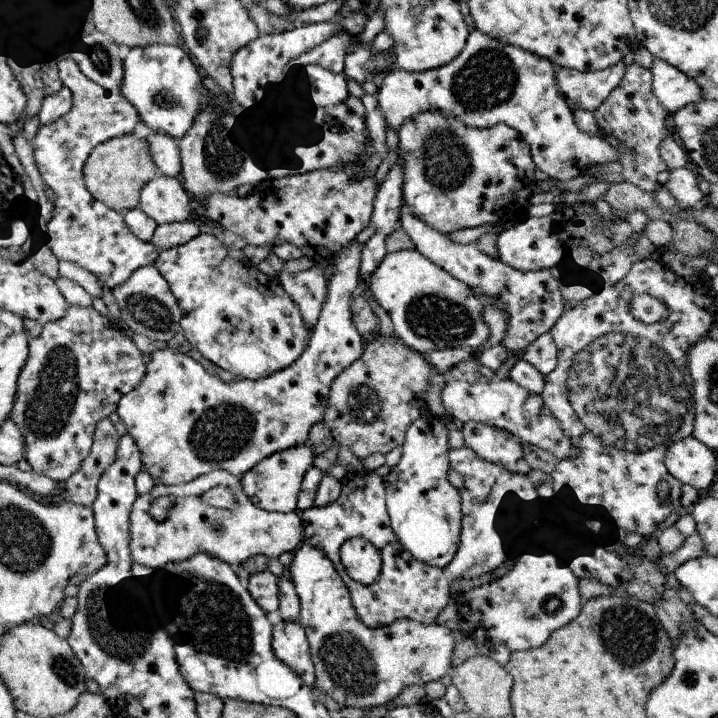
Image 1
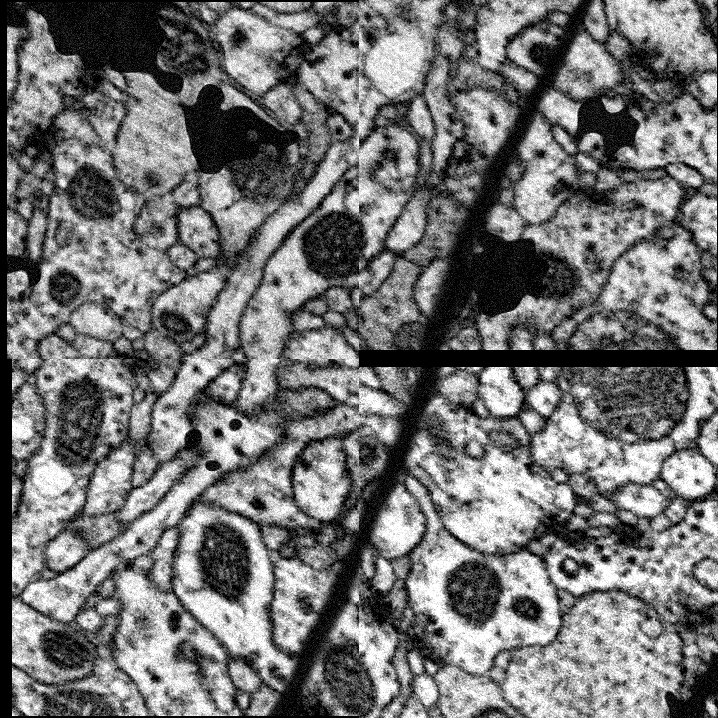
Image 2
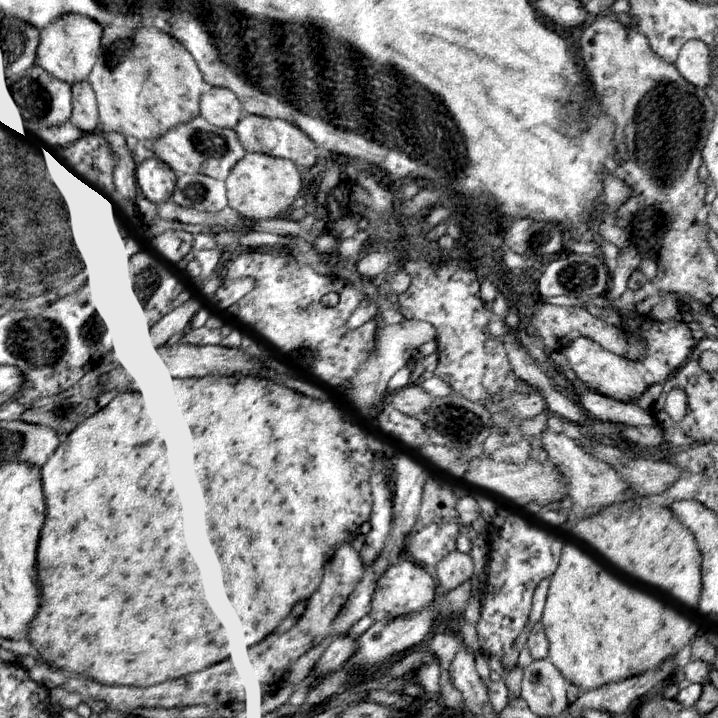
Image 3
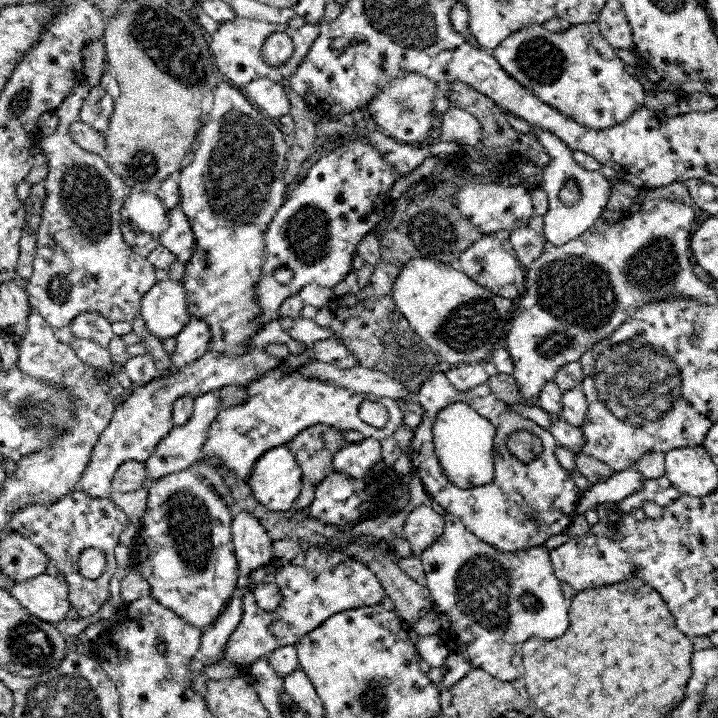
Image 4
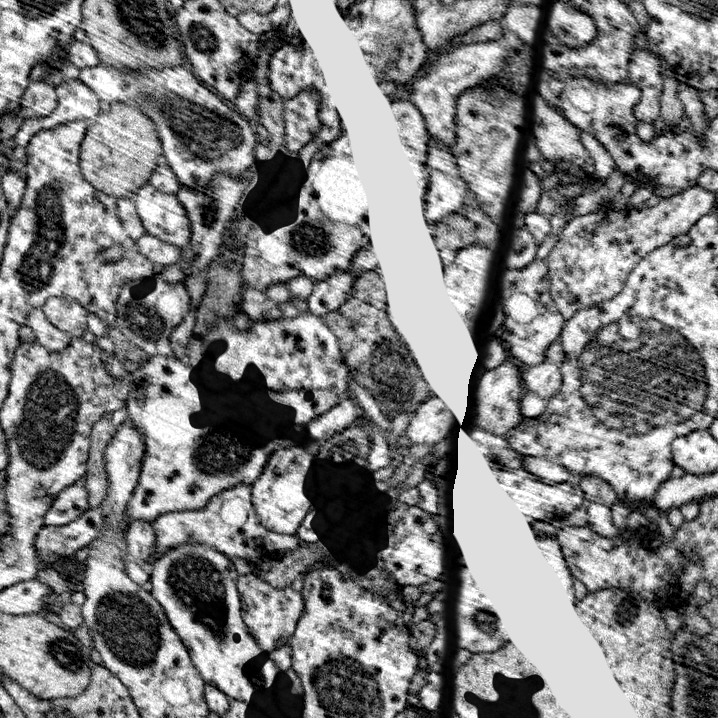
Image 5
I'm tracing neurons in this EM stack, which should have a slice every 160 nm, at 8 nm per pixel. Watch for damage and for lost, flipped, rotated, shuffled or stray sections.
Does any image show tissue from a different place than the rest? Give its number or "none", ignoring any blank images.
3

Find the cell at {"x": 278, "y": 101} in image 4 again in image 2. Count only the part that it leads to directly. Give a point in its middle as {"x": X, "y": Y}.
{"x": 281, "y": 102}

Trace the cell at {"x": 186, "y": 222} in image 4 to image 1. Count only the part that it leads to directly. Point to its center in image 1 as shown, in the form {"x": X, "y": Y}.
{"x": 166, "y": 201}

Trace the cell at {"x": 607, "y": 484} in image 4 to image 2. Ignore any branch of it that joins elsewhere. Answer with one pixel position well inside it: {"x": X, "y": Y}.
{"x": 644, "y": 501}

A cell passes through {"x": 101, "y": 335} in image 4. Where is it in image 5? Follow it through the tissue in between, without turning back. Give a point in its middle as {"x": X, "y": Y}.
{"x": 67, "y": 315}

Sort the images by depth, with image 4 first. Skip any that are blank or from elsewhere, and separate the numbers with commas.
4, 2, 5, 1

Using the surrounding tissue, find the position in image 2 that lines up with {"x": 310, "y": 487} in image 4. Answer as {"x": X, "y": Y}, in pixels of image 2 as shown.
{"x": 346, "y": 496}

